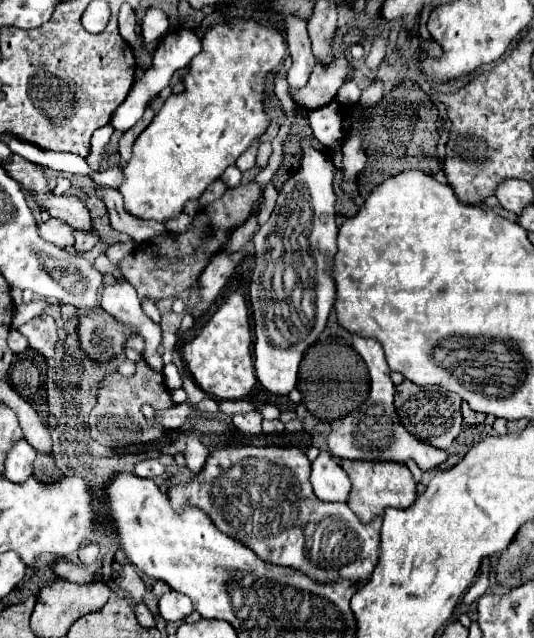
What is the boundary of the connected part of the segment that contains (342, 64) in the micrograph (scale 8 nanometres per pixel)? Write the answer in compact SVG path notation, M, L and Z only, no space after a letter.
M344 53L332 59L332 63L328 65L316 63L308 83L302 89L290 89L290 97L296 105L304 109L324 107L336 97L348 71L350 71L350 63L344 57Z

